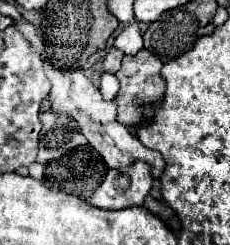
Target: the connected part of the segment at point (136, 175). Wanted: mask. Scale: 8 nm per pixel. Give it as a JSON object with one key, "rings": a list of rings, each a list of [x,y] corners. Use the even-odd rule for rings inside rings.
{"rings":[[[141,161],[127,169],[107,171],[105,181],[93,191],[89,203],[99,209],[125,209],[141,205],[153,185],[149,171],[151,167]]]}

